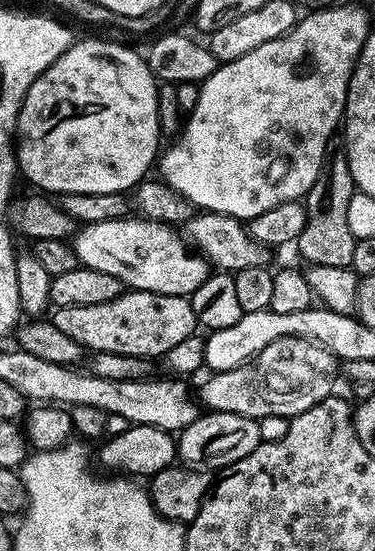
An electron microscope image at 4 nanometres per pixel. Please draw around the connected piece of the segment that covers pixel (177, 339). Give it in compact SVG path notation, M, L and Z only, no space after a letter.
M130 289L106 303L73 305L53 310L52 322L60 331L94 353L119 353L135 359L161 358L196 333L198 320L189 297L160 295L152 291Z

